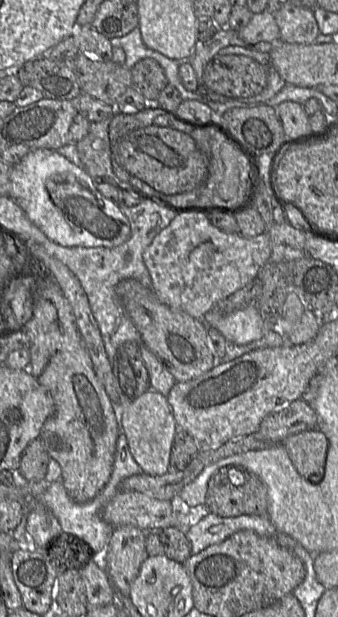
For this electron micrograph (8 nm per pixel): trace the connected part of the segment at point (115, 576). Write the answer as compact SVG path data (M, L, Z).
M129 525L114 527L105 551L105 571L118 595L129 597L131 585L147 557L146 532Z

